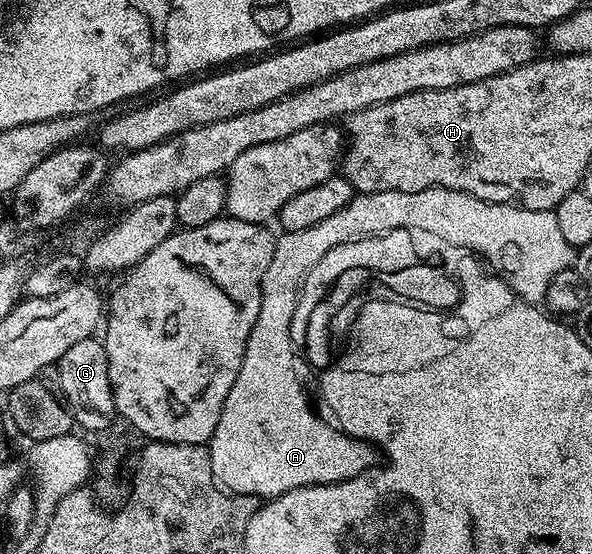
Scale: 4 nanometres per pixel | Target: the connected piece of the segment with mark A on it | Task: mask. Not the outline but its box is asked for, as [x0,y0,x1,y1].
[208,189,576,499]

